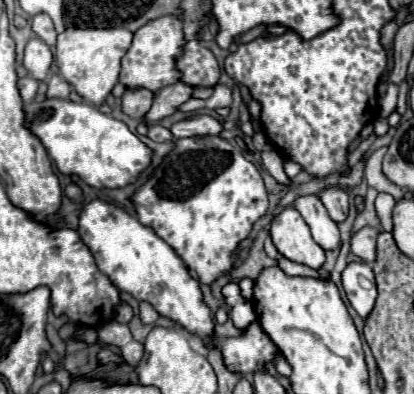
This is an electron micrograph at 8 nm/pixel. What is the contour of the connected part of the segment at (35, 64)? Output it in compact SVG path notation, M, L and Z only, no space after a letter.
M38 37L30 39L26 43L26 49L24 49L24 67L28 69L28 73L32 77L36 77L38 81L42 81L42 79L46 79L50 65L52 65L50 47Z

